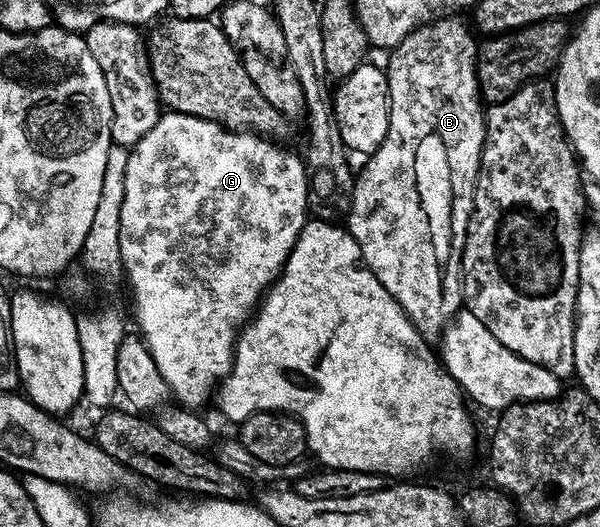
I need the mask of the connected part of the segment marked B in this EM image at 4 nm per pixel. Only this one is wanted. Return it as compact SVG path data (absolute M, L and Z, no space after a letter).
M439 16L418 26L401 44L397 44L390 51L388 62L385 62L387 75L387 100L391 107L387 121L387 135L385 140L366 159L367 162L355 176L353 188L353 204L351 213L345 219L345 229L357 240L361 248L363 263L366 264L381 280L381 284L397 300L397 304L409 316L409 320L423 333L424 338L435 340L442 335L447 323L459 313L464 305L463 300L463 245L467 239L467 225L471 219L471 209L475 206L475 182L479 178L479 161L483 155L483 141L487 139L487 119L485 117L485 103L479 93L479 77L475 71L477 65L477 41L472 27L467 26L459 16Z

